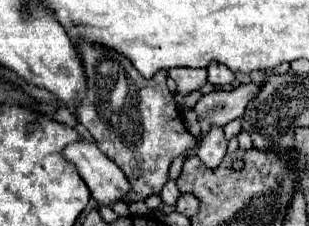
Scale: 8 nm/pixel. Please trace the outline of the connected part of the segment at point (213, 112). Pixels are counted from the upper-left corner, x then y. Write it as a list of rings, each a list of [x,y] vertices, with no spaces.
[[[250,82],[250,84],[240,84],[238,88],[226,92],[226,90],[218,90],[218,92],[210,92],[206,96],[202,96],[198,100],[198,106],[194,106],[194,110],[198,110],[198,122],[202,128],[202,134],[196,138],[196,146],[190,148],[184,156],[196,154],[200,138],[204,138],[204,134],[212,128],[212,126],[224,126],[230,120],[236,120],[242,116],[246,104],[258,94],[260,84]]]

